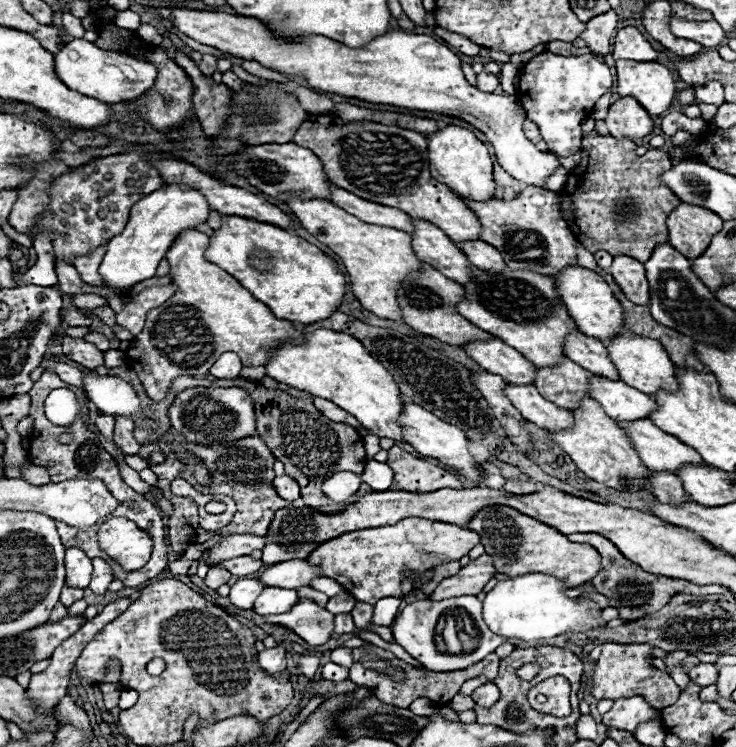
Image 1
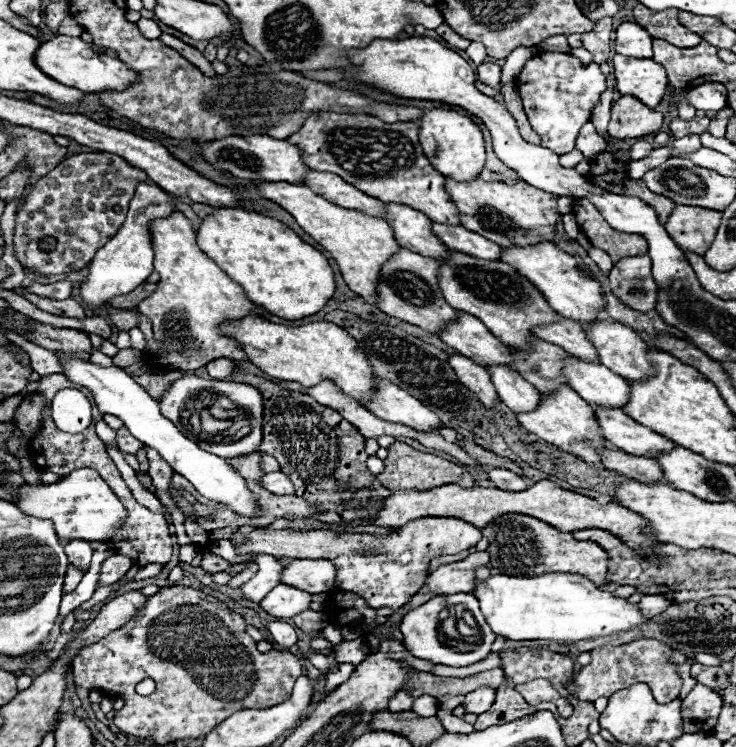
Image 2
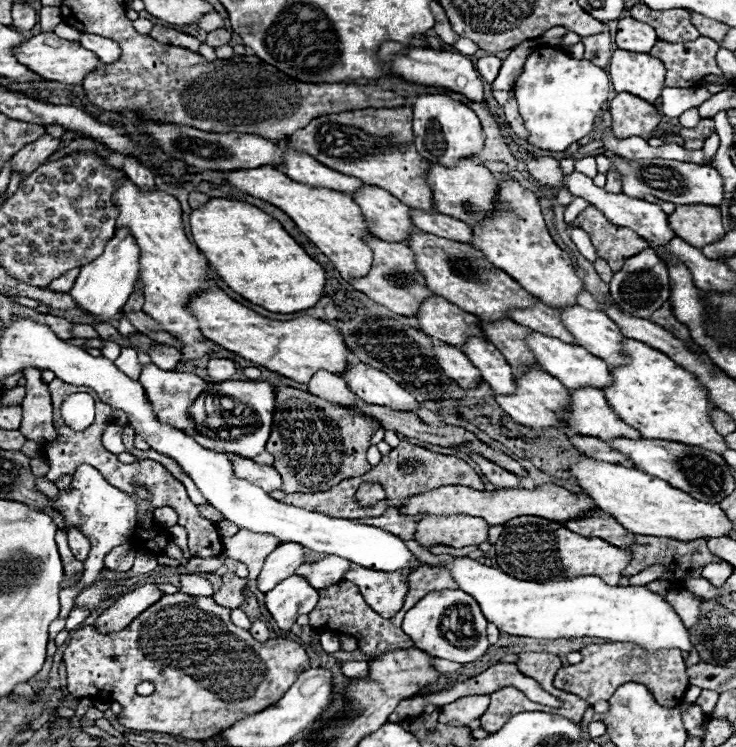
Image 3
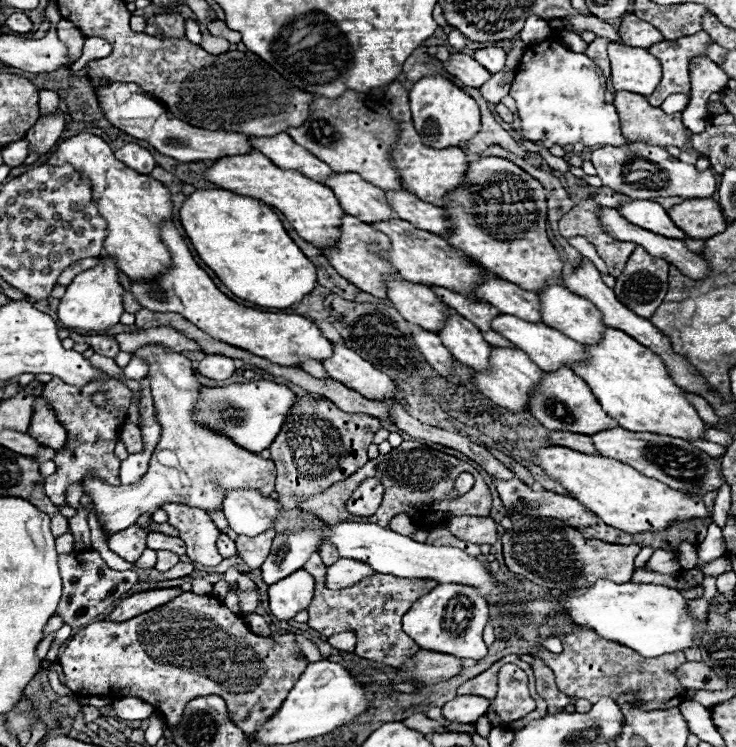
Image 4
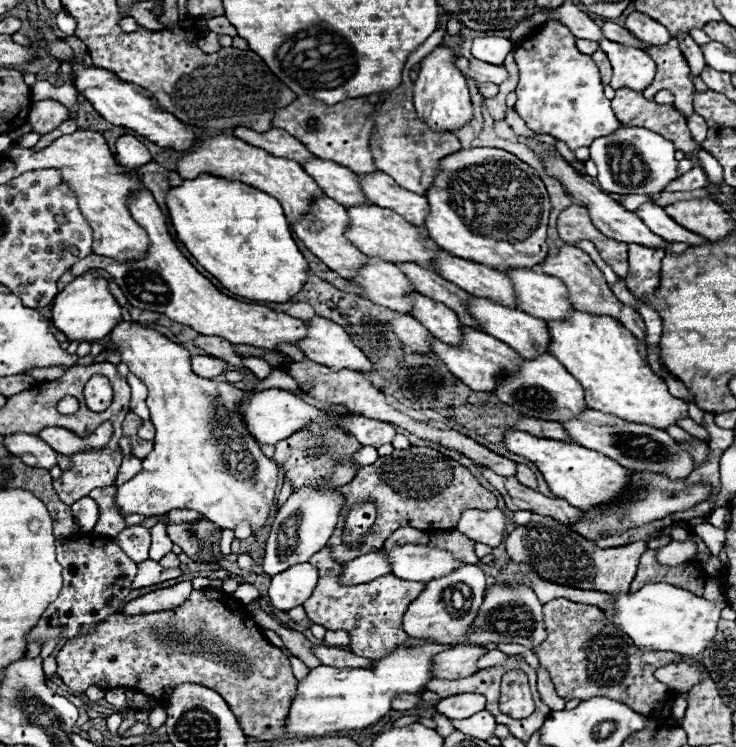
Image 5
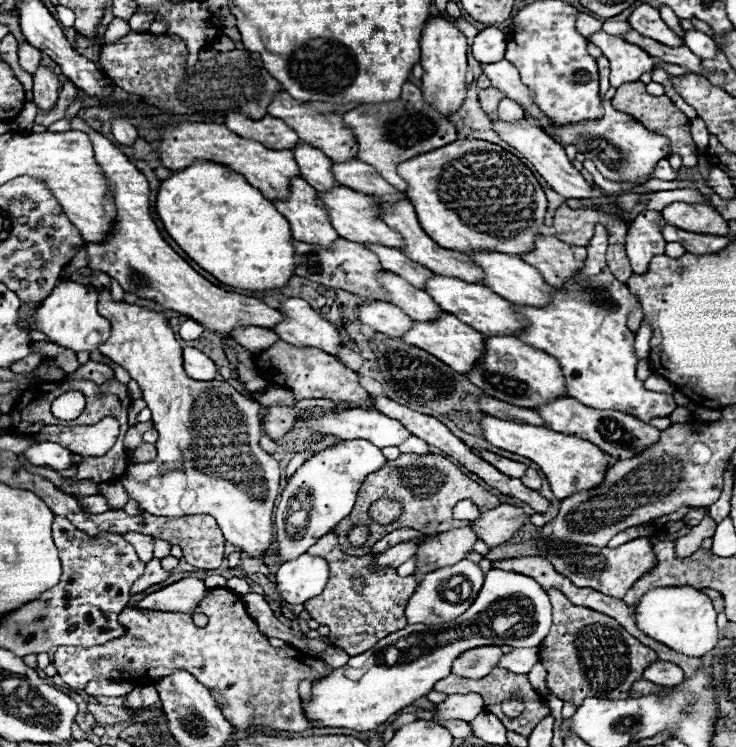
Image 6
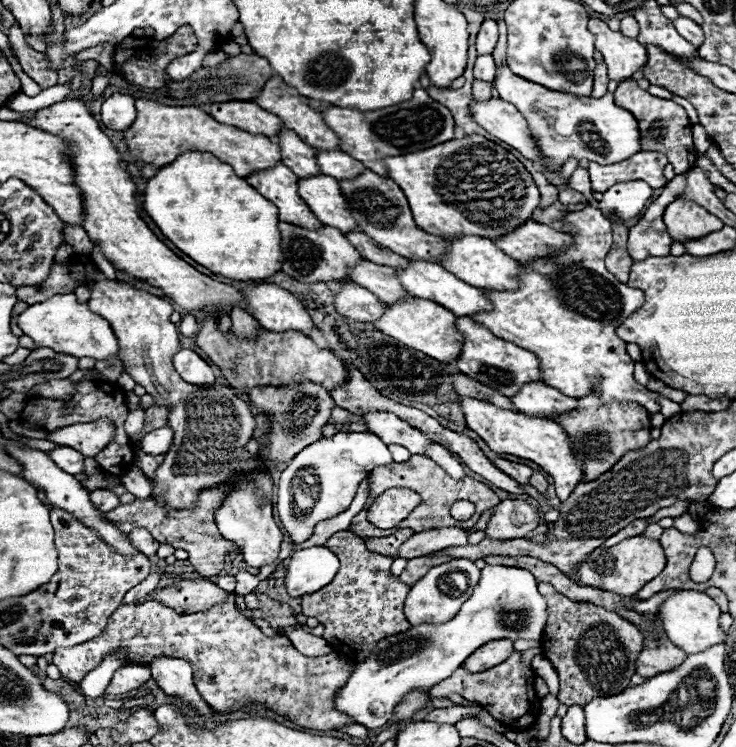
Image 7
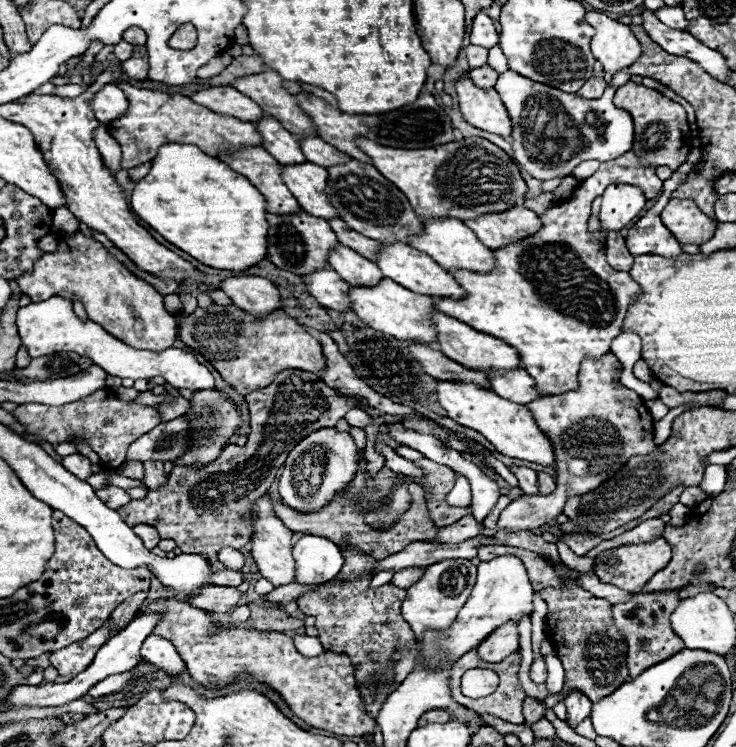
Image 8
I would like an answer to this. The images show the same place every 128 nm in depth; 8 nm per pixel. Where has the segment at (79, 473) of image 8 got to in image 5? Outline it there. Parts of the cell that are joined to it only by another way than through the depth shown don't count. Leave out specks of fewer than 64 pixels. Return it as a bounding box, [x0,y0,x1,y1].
[4,434,58,470]

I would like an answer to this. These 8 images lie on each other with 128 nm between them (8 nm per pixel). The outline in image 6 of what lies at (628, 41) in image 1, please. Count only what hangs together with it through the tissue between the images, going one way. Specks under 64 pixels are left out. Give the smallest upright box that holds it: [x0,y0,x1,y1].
[628,4,682,48]

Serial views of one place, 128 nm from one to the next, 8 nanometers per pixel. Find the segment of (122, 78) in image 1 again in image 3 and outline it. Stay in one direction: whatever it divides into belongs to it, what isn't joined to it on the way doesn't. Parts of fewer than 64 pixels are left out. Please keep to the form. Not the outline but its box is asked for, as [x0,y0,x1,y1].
[14,32,100,84]

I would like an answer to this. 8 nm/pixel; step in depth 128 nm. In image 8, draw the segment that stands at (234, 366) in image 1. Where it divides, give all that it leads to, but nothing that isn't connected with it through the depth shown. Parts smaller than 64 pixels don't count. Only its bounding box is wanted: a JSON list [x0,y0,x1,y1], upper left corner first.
[16,296,214,390]

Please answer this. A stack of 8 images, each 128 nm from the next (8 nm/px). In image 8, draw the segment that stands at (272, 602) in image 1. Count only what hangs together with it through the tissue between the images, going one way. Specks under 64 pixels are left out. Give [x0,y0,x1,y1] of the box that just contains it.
[292,534,344,584]

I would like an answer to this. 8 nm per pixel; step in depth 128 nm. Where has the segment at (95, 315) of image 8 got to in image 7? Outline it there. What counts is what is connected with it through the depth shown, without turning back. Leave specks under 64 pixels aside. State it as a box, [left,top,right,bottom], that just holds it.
[18,254,256,508]

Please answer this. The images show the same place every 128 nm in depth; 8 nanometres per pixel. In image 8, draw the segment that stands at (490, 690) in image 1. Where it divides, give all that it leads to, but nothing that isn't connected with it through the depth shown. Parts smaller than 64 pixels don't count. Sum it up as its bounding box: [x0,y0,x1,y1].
[418,710,450,726]

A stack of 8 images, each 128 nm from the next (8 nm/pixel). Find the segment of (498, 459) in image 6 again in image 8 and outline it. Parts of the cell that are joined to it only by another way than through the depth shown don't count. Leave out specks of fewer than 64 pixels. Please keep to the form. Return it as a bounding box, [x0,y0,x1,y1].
[510,468,540,496]

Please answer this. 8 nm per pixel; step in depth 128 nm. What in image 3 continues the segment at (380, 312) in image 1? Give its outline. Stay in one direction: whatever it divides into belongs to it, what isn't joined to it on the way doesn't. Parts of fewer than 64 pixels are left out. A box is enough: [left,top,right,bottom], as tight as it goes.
[224,166,372,280]

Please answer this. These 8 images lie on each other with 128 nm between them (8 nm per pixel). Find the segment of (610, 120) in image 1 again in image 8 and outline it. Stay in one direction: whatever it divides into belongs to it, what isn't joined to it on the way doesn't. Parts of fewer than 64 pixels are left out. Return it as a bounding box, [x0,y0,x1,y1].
[614,82,690,170]

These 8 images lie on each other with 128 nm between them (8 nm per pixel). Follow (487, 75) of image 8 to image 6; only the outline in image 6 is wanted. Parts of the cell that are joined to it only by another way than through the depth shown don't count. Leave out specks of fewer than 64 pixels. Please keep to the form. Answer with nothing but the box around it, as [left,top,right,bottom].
[478,88,504,112]

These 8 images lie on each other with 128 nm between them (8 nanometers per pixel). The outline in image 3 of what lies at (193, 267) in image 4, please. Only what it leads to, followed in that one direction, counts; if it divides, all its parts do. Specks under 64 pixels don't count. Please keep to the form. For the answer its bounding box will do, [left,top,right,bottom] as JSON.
[188,286,348,382]

